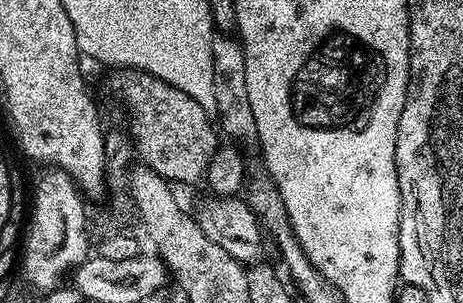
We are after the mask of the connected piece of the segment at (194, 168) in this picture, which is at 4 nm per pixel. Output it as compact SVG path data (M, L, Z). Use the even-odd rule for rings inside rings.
M121 68L113 73L116 74L112 77L112 89L128 108L128 121L132 124L132 137L140 152L139 160L170 183L201 180L220 146L220 135L211 114L190 95L141 69Z

